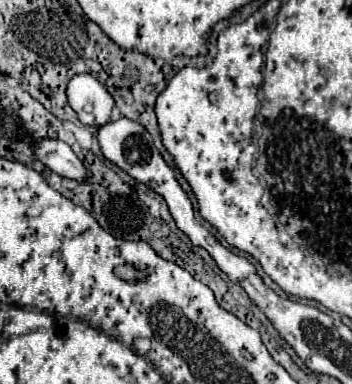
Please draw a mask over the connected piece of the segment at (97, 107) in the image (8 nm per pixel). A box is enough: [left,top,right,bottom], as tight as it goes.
[66,74,114,128]

